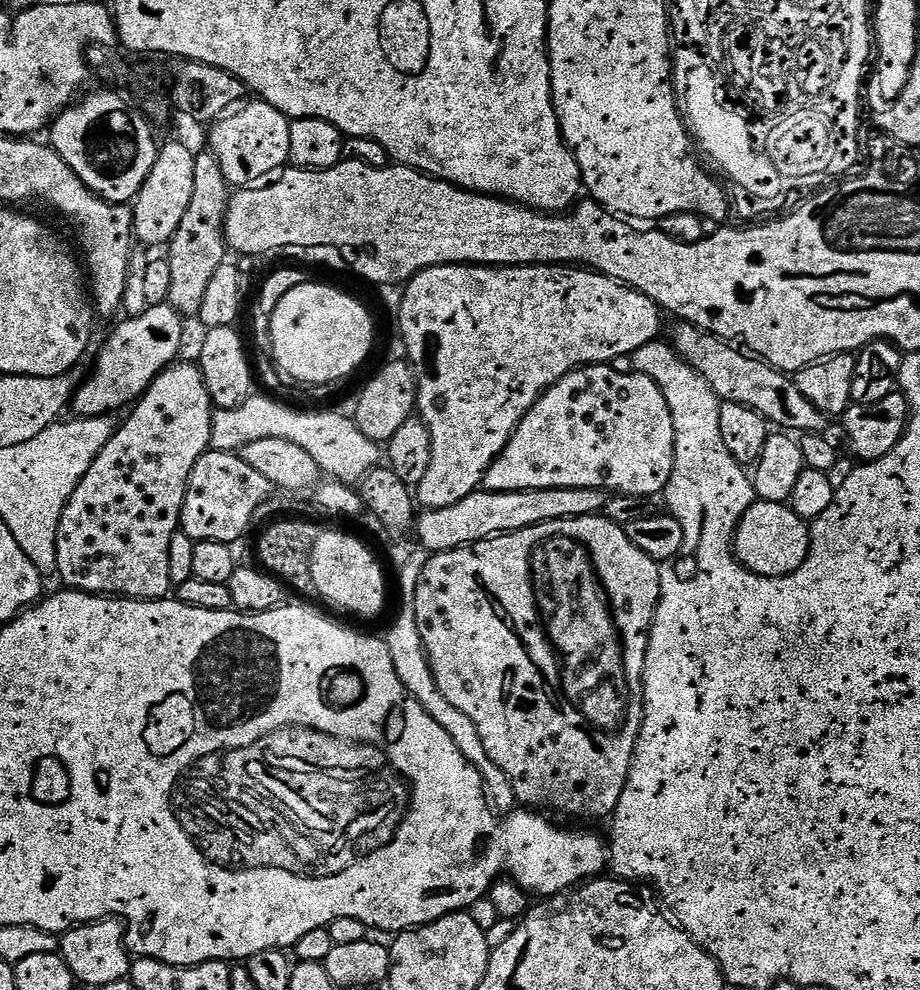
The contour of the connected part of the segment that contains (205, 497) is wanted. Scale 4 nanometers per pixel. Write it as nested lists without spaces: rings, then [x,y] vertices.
[[[209,450],[202,458],[198,458],[198,466],[194,466],[194,474],[190,474],[190,482],[186,490],[186,498],[180,515],[180,528],[191,540],[206,542],[222,542],[235,545],[253,527],[254,510],[262,506],[262,502],[270,495],[270,485],[254,466],[246,466],[246,462],[235,452],[218,452]]]

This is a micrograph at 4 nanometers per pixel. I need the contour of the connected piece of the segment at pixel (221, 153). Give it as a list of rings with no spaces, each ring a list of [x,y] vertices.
[[[245,103],[211,125],[212,144],[210,144],[210,150],[218,158],[229,185],[236,190],[251,188],[267,181],[269,177],[279,173],[289,163],[289,117],[277,110],[273,104],[255,103]]]

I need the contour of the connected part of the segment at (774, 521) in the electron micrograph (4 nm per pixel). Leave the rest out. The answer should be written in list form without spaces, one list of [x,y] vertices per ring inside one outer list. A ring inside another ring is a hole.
[[[757,499],[736,527],[734,551],[749,572],[759,576],[790,576],[806,562],[812,545],[809,521],[802,519],[787,503],[775,504]]]

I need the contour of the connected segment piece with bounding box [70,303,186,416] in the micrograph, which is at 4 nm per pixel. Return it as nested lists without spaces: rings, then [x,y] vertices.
[[[171,303],[153,304],[140,317],[127,317],[122,320],[121,324],[109,334],[108,341],[101,346],[100,353],[96,356],[96,369],[93,372],[91,370],[87,379],[75,391],[70,408],[74,410],[76,416],[107,416],[116,414],[119,408],[127,409],[135,405],[144,395],[144,391],[156,381],[156,377],[179,357],[176,355],[184,344],[186,320]]]

